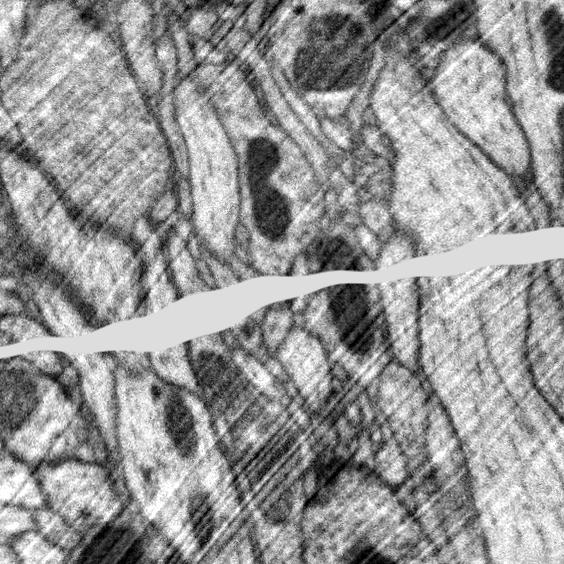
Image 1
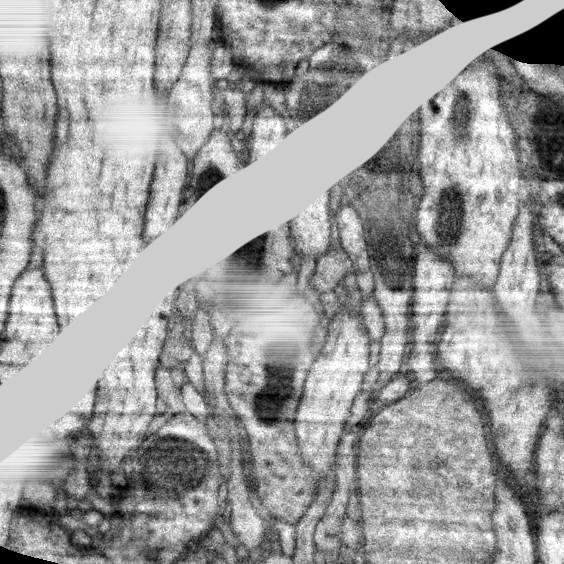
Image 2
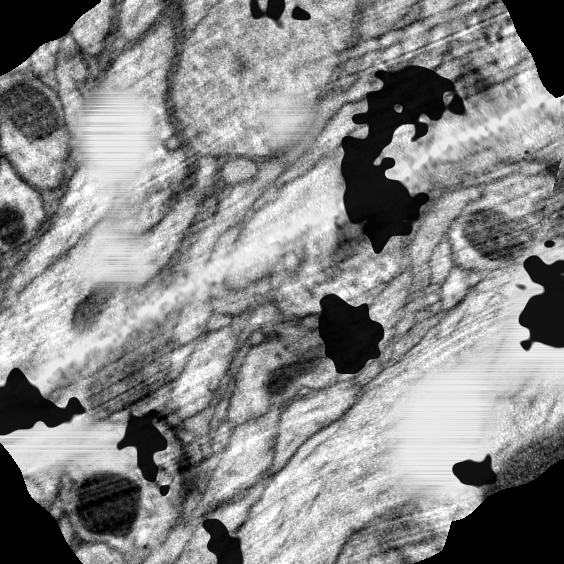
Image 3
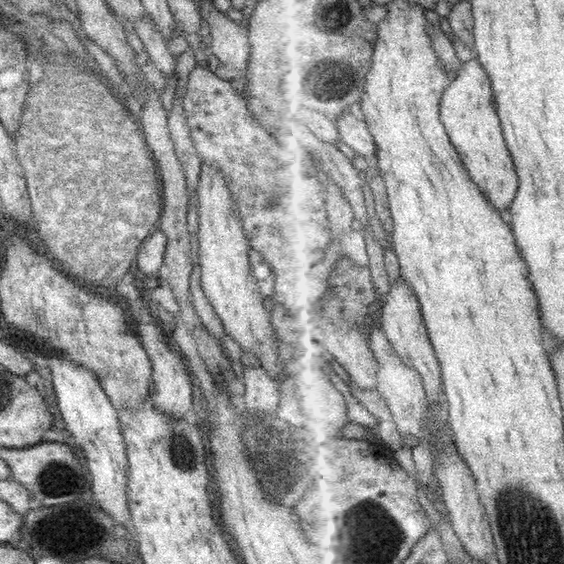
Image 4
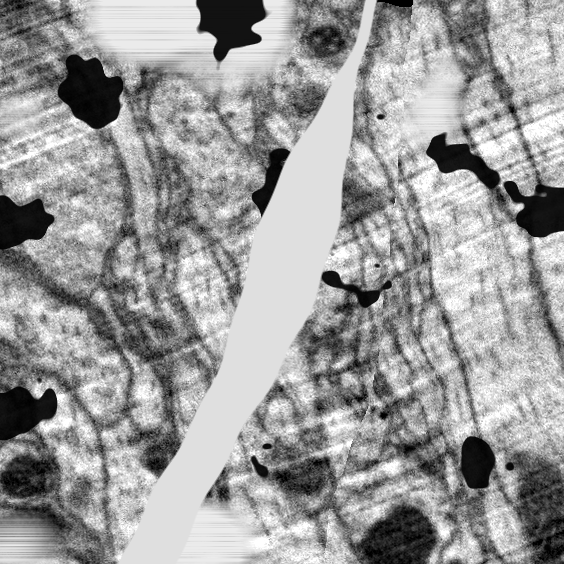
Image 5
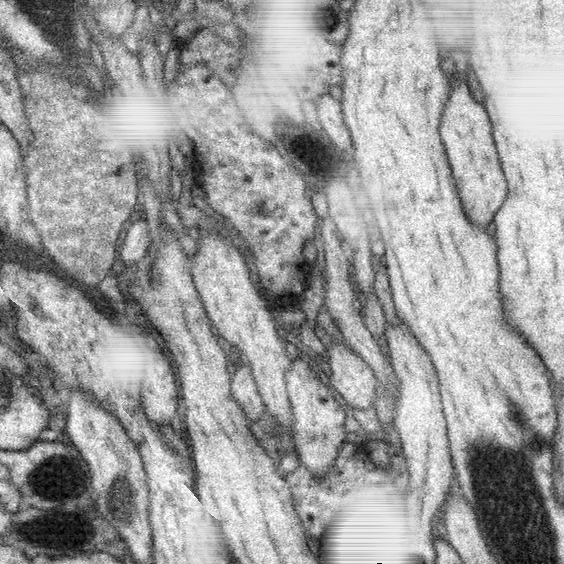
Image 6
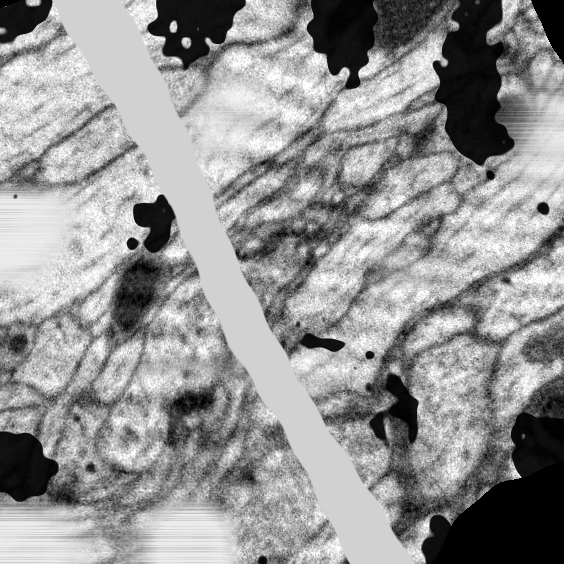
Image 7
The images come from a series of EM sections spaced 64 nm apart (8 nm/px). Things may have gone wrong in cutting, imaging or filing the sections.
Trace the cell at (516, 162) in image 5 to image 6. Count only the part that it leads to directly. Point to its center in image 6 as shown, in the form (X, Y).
(467, 130)

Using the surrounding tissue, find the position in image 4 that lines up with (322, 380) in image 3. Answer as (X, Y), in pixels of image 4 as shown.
(372, 287)

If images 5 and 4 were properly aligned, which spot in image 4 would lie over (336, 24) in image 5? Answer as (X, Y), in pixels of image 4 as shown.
(345, 0)

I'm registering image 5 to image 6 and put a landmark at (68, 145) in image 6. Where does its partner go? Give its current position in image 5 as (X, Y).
(49, 162)

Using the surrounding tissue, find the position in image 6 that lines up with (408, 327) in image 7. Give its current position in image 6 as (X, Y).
(171, 369)

